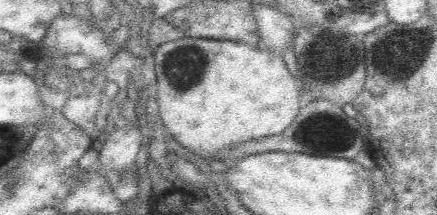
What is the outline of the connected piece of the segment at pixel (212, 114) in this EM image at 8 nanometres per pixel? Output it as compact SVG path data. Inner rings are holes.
M184 36L180 40L154 46L152 58L156 64L156 100L164 130L184 150L192 152L194 158L202 158L204 162L214 160L216 154L220 154L224 148L232 148L236 142L250 142L264 136L282 134L300 110L300 90L296 88L296 78L288 72L278 52L260 50L260 46L250 46L244 42L200 40Z

